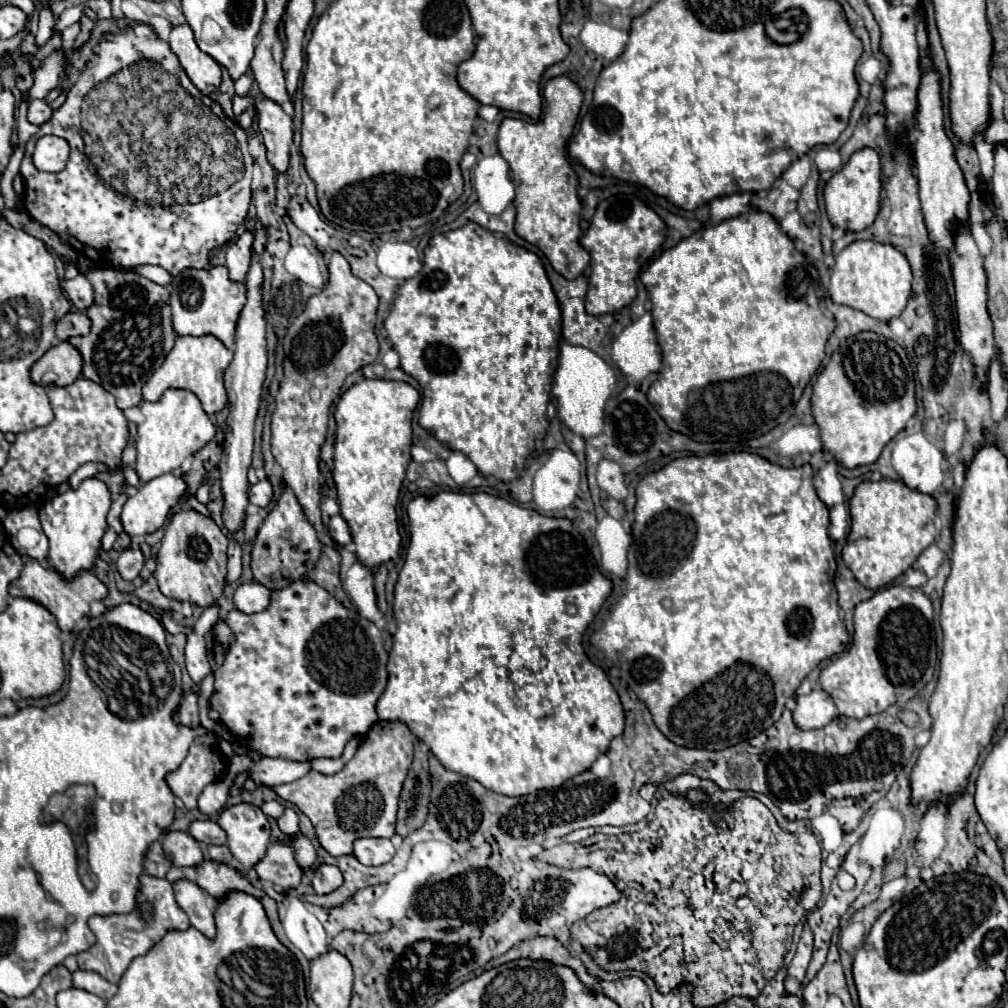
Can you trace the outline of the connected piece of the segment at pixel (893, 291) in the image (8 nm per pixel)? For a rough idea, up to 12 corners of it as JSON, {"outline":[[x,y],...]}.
{"outline":[[877,241],[845,247],[829,297],[879,321],[907,305],[911,267]]}

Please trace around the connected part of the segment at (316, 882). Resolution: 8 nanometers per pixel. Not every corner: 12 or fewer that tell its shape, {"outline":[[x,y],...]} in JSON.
{"outline":[[337,865],[315,867],[313,889],[319,895],[331,893],[341,883]]}

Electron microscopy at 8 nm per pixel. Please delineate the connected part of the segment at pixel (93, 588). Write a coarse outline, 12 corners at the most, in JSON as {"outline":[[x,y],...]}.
{"outline":[[27,561],[9,595],[35,599],[61,629],[89,615],[107,587],[91,571],[63,579]]}

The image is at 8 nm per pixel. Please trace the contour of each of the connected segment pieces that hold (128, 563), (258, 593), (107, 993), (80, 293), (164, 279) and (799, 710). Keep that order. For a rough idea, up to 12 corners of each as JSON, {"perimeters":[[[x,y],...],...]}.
{"perimeters":[[[125,549],[117,559],[123,579],[139,577],[145,565],[139,549]],[[261,583],[239,585],[233,595],[243,613],[259,613],[271,591]],[[73,973],[73,987],[85,989],[109,1001],[117,985],[99,973]],[[85,275],[63,281],[63,289],[79,311],[93,303]],[[139,265],[131,271],[157,285],[171,283],[163,267]],[[821,687],[797,697],[801,731],[825,727],[839,713]]]}

